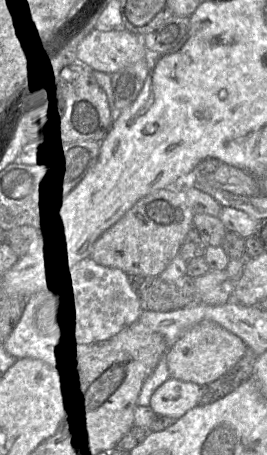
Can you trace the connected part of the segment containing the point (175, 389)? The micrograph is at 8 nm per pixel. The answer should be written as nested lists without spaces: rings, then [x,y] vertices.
[[[169,378],[150,398],[150,407],[159,416],[174,420],[200,404],[202,387],[192,382]]]

